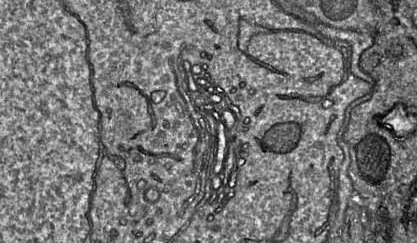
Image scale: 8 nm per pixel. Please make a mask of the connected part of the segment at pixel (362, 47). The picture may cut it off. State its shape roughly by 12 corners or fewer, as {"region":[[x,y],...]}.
{"region":[[309,23],[323,36],[351,47],[351,73],[370,84],[371,76],[359,67],[362,52],[373,45],[371,34]]}

